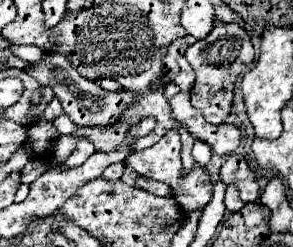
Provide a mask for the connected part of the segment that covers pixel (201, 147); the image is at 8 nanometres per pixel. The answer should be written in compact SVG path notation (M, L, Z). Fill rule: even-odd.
M196 140L196 142L194 142L192 156L194 156L194 160L204 168L204 166L210 162L210 158L212 158L212 150L210 150L208 144L202 144L200 140Z

